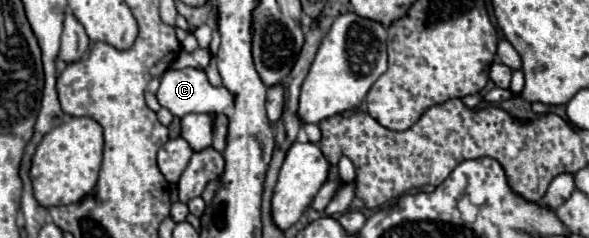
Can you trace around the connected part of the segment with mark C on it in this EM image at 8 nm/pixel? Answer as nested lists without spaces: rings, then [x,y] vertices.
[[[184,68],[184,70],[166,70],[158,88],[158,102],[162,108],[170,110],[174,116],[182,118],[190,112],[206,112],[206,114],[226,114],[234,108],[234,96],[228,88],[212,86],[206,78],[206,72]]]

